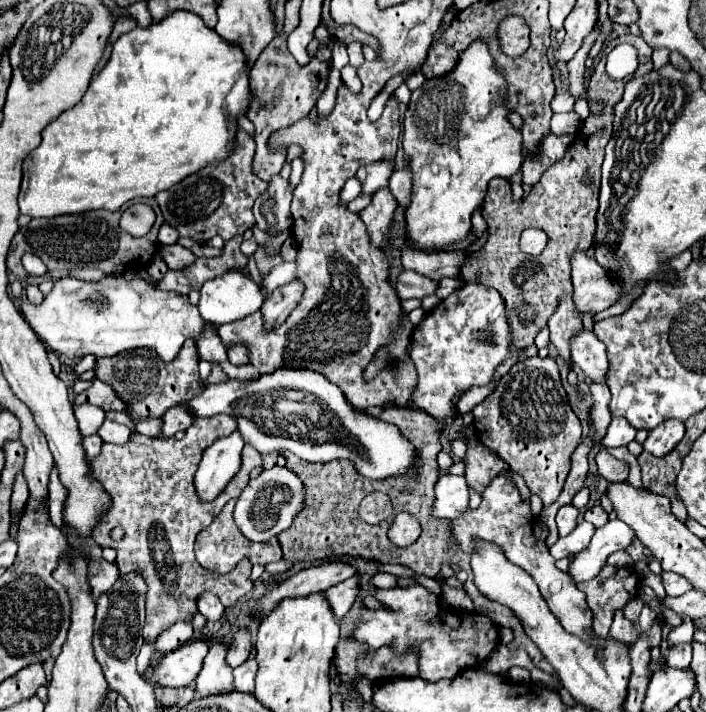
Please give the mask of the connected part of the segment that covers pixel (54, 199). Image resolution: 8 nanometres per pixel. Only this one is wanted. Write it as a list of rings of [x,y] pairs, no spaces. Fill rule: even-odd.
[[[178,10],[174,14],[170,14],[168,18],[164,18],[162,22],[152,24],[150,28],[134,28],[126,34],[122,34],[114,44],[112,44],[112,54],[110,60],[106,62],[106,66],[92,78],[84,98],[70,110],[66,110],[64,114],[60,114],[56,120],[52,120],[44,130],[42,130],[42,144],[28,154],[28,158],[24,158],[22,162],[22,188],[20,188],[20,196],[18,196],[18,206],[22,214],[28,214],[30,218],[56,218],[62,214],[80,214],[80,212],[88,212],[88,210],[120,210],[120,206],[124,206],[126,202],[134,200],[134,198],[146,198],[146,196],[156,196],[162,190],[168,190],[170,186],[174,186],[176,182],[184,180],[186,176],[198,172],[200,168],[204,168],[206,164],[214,162],[214,160],[224,160],[230,154],[232,148],[232,138],[236,136],[236,116],[238,114],[246,114],[248,110],[248,100],[250,100],[250,90],[248,90],[248,68],[246,68],[246,60],[244,54],[224,42],[216,30],[210,30],[208,26],[204,26],[204,22],[192,14],[192,12],[184,12]]]

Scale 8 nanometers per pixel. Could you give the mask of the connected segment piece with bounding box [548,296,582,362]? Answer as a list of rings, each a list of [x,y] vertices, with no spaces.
[[[572,296],[560,298],[560,306],[556,306],[556,314],[548,320],[548,328],[550,342],[558,348],[558,354],[570,362],[570,338],[582,328],[582,316],[574,306]]]

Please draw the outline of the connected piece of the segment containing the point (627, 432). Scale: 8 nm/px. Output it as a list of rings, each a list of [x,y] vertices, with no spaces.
[[[612,418],[608,432],[602,440],[604,448],[618,448],[618,446],[628,446],[636,436],[636,430],[632,430],[632,426],[628,422],[624,422],[624,418]]]

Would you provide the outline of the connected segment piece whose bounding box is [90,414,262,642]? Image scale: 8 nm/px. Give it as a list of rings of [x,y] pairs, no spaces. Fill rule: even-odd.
[[[216,414],[212,418],[198,418],[184,432],[184,438],[148,438],[142,434],[130,434],[130,442],[124,446],[118,444],[102,444],[100,456],[90,460],[92,478],[102,484],[104,492],[110,494],[110,508],[100,518],[96,530],[92,530],[92,538],[98,546],[110,546],[118,552],[116,566],[120,574],[136,572],[144,574],[148,582],[146,592],[146,626],[144,640],[152,642],[158,638],[162,630],[172,626],[178,620],[190,622],[190,616],[196,614],[196,596],[204,590],[218,594],[220,602],[230,608],[252,590],[250,570],[252,564],[244,558],[232,572],[216,574],[204,570],[194,558],[194,540],[198,532],[202,532],[216,514],[224,508],[224,504],[232,498],[238,498],[248,484],[248,474],[252,468],[262,466],[260,454],[248,446],[248,454],[244,454],[242,468],[224,488],[224,492],[214,502],[200,502],[194,488],[194,472],[202,458],[203,451],[214,444],[214,440],[228,436],[230,430],[236,430],[236,420],[228,414]],[[114,526],[122,526],[126,536],[120,542],[110,538],[110,530]]]

